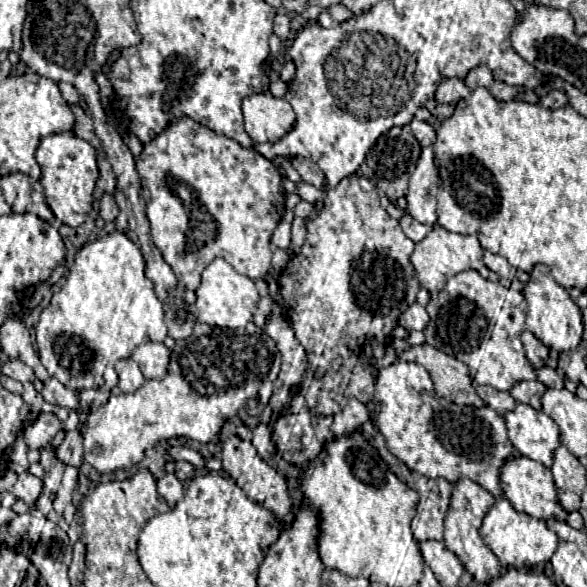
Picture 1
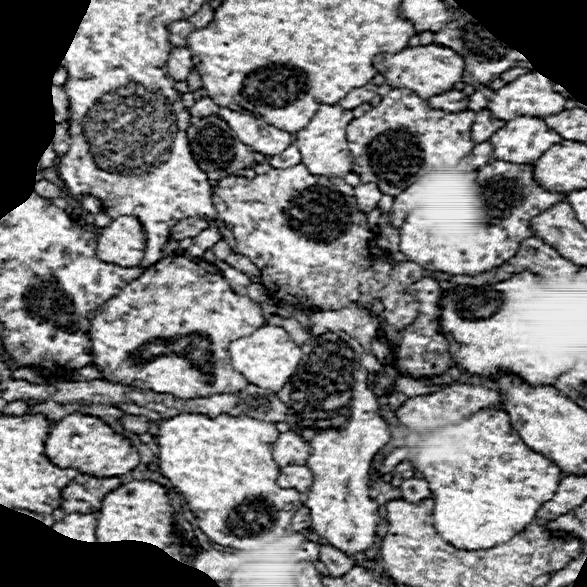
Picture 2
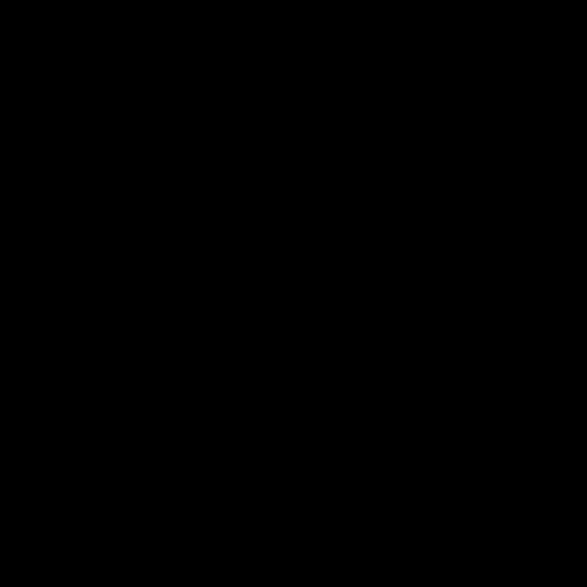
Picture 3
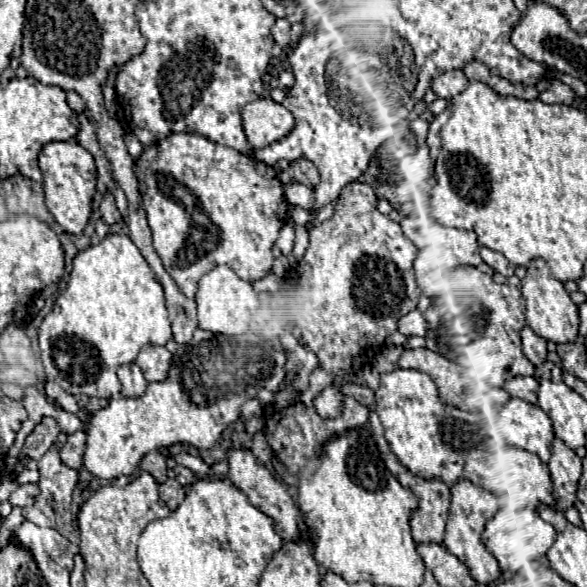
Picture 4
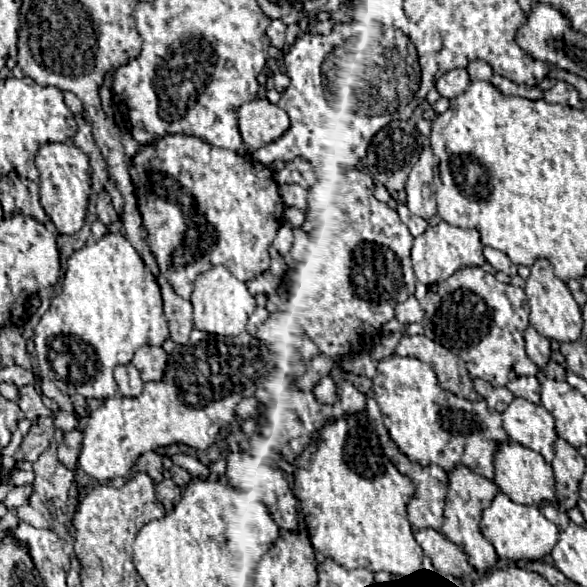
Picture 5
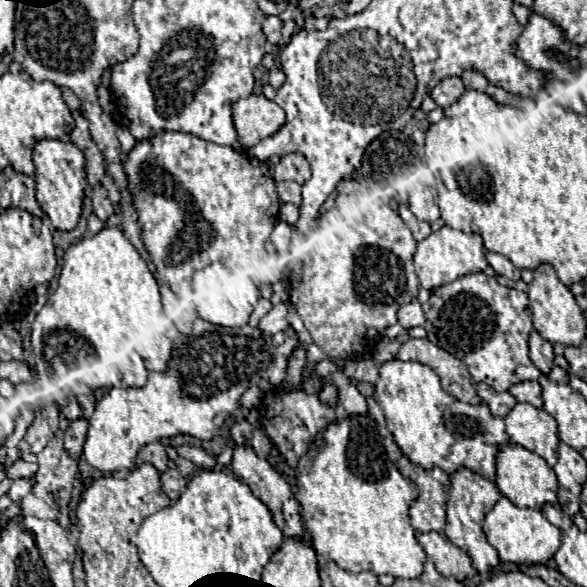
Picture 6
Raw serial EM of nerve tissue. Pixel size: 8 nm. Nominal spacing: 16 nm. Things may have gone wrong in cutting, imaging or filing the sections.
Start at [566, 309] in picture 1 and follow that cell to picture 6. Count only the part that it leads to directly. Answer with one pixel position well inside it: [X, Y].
[557, 318]

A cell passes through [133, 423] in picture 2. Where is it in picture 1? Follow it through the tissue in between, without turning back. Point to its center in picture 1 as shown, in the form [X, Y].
[109, 211]

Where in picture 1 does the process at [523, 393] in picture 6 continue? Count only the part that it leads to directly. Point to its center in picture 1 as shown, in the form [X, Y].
[529, 393]

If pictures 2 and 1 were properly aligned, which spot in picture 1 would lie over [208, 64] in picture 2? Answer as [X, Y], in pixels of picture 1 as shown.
[463, 117]

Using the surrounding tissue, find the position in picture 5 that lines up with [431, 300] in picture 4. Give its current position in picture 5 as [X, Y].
[428, 288]

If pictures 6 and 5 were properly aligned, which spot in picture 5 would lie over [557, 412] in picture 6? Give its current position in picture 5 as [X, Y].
[554, 408]

